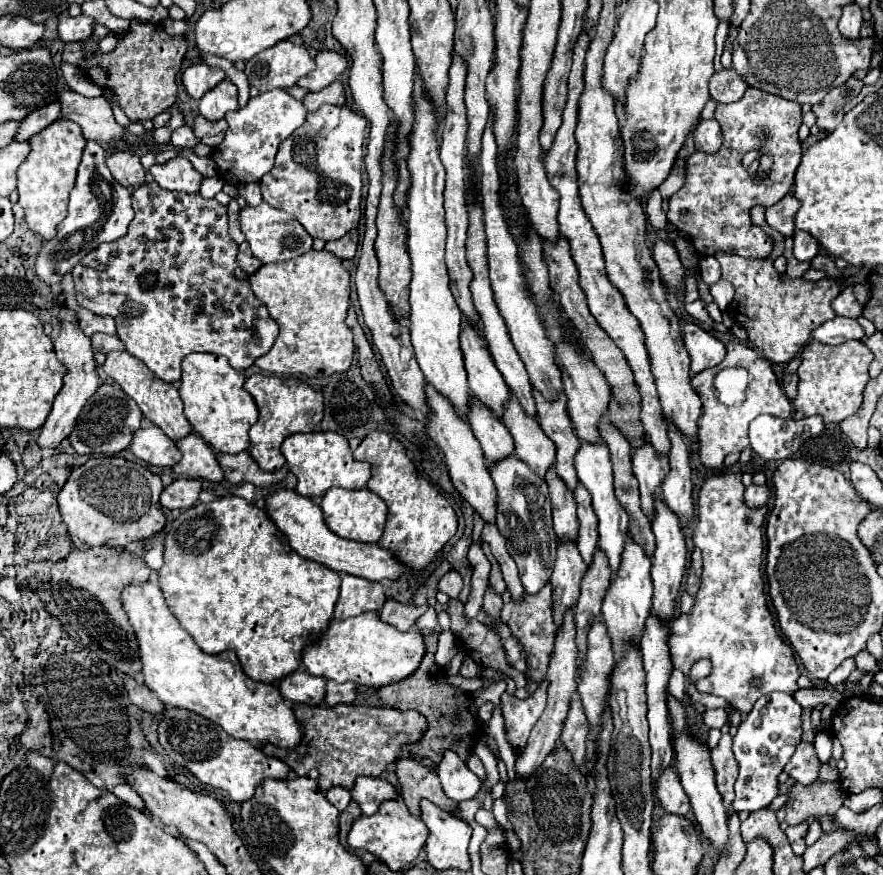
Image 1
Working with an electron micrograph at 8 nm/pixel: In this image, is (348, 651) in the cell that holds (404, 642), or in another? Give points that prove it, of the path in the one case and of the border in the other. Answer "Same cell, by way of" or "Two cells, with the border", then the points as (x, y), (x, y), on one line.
Same cell, by way of (378, 652)

